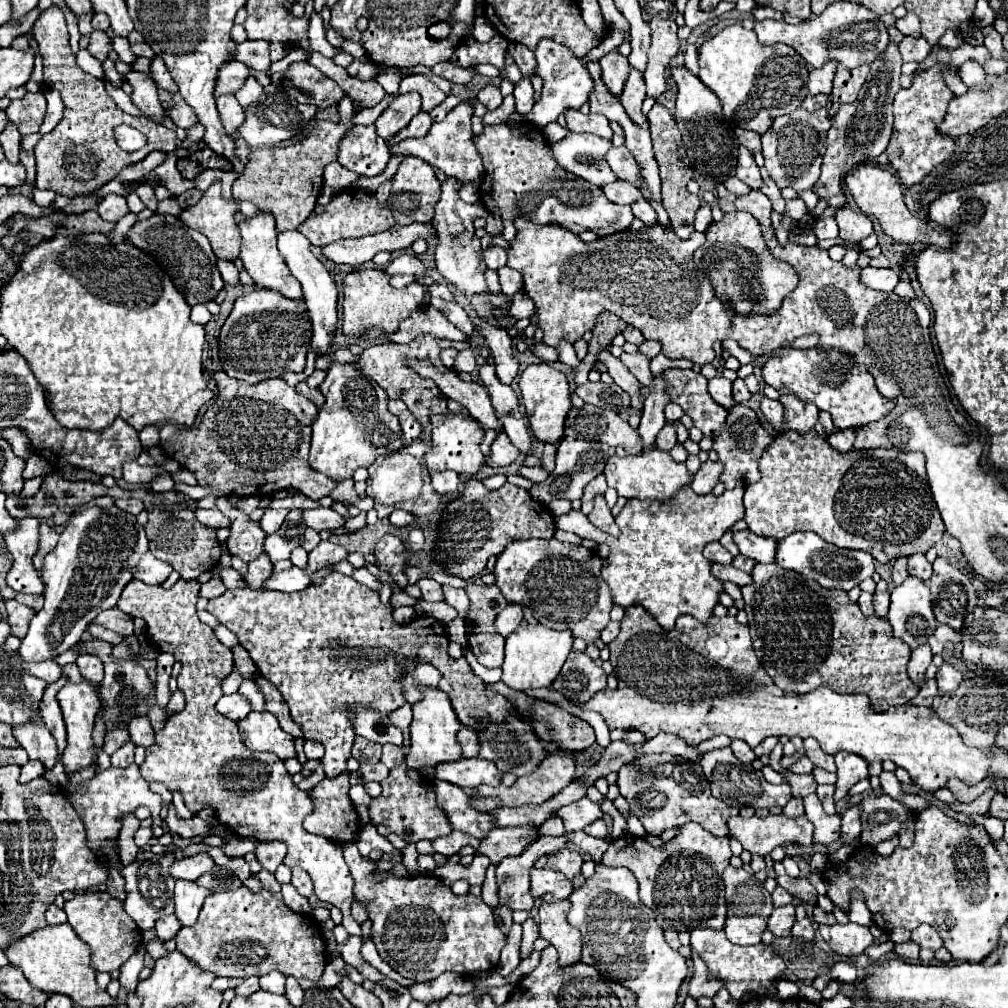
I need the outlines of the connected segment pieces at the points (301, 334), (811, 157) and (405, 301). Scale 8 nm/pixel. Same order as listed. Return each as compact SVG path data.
M256 289L236 299L234 309L220 331L220 361L230 377L244 379L246 383L258 383L270 377L282 377L284 373L300 373L306 363L306 351L310 349L312 323L304 305L278 295L276 291Z
M798 107L794 113L774 119L770 129L762 135L762 155L764 167L772 181L778 185L778 189L784 187L792 187L796 191L812 189L812 185L820 177L822 155L826 151L826 133L830 127L832 123L826 109L806 111L804 107Z
M366 267L346 275L342 283L344 291L344 335L350 339L362 339L364 333L372 327L380 327L386 333L396 333L400 323L408 319L416 309L424 307L424 287L420 283L412 283L404 289L396 289L390 285L390 275L380 267Z

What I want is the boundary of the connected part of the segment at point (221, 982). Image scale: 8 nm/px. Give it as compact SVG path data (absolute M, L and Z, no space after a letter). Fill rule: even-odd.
M216 977L212 987L218 991L226 991L226 989L234 989L236 985L240 985L243 979L234 979L234 977Z

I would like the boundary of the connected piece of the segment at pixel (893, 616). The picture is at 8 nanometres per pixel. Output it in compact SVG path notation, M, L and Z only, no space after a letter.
M908 575L900 587L894 587L890 595L888 621L892 633L912 649L928 641L938 621L932 613L930 589L922 579Z

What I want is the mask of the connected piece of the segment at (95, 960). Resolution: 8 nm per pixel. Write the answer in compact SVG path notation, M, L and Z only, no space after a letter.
M106 891L77 894L74 899L64 903L64 911L76 935L90 945L92 949L90 967L94 967L96 971L118 969L142 945L142 933L136 931L136 923L126 915L126 911L122 909L122 903L114 903L114 899Z

